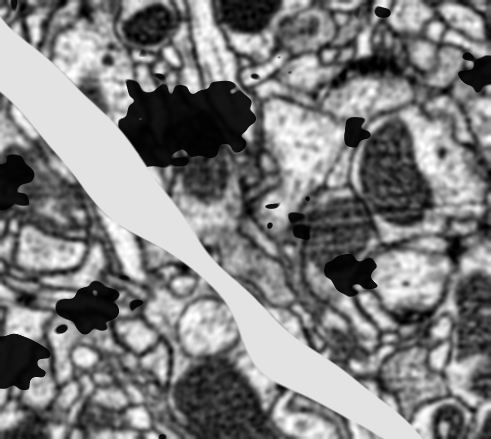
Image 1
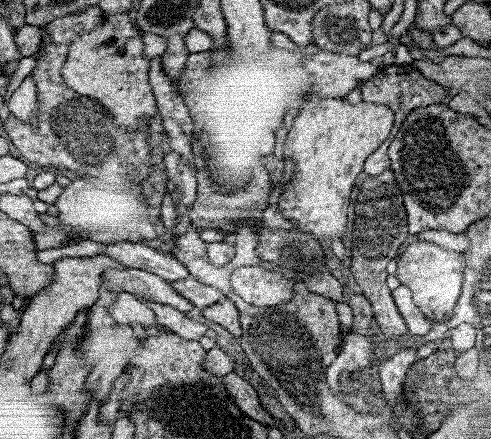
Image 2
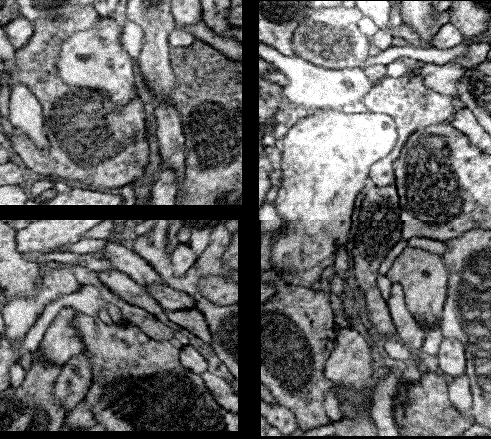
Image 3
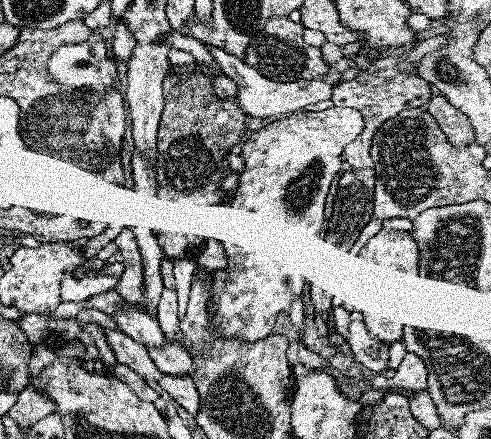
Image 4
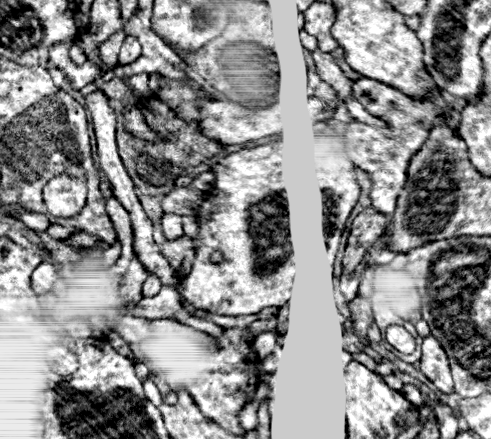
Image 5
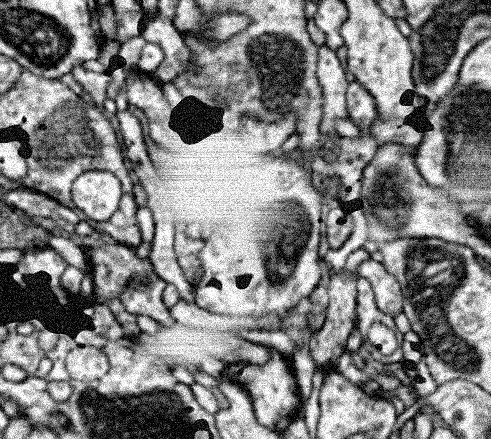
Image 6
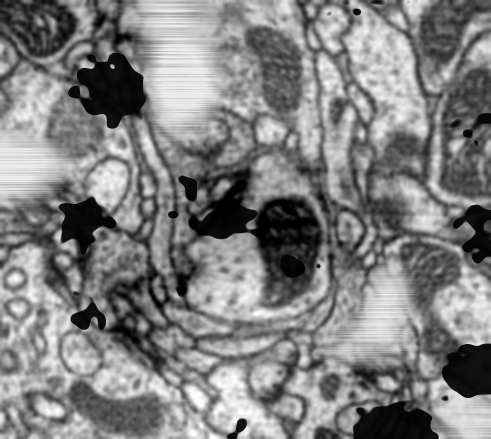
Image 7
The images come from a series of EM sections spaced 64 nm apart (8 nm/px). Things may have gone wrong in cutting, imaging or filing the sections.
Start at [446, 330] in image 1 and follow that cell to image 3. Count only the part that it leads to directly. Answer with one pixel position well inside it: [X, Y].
[452, 358]

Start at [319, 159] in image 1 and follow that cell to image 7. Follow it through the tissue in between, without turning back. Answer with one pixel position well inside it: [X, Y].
[269, 261]

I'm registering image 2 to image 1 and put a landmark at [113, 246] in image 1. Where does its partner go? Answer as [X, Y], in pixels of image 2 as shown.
[163, 204]

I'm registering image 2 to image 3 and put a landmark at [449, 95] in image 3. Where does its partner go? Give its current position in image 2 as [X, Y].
[447, 82]

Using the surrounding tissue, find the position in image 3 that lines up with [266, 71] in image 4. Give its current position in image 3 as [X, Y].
[308, 59]

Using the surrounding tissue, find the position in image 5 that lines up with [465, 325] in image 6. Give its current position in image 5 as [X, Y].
[484, 325]

